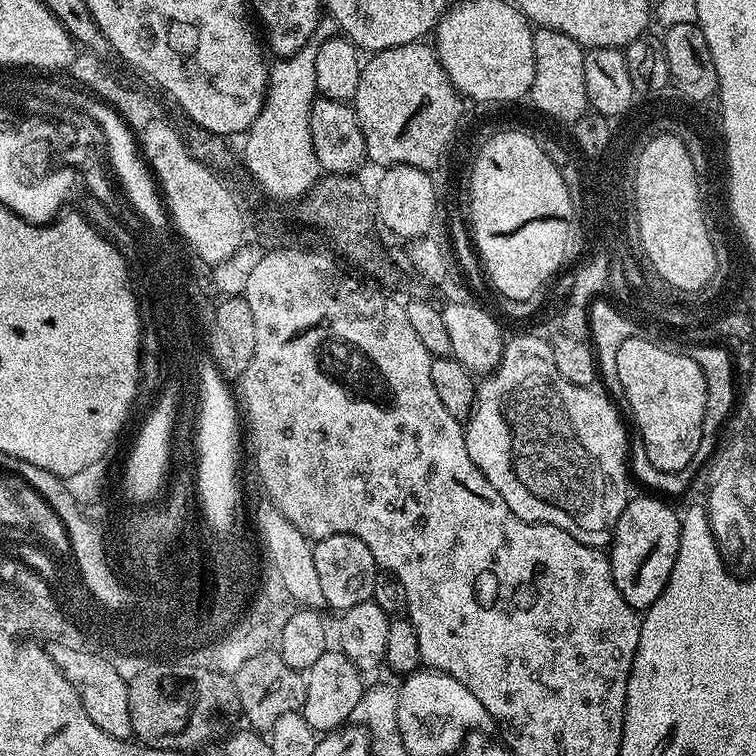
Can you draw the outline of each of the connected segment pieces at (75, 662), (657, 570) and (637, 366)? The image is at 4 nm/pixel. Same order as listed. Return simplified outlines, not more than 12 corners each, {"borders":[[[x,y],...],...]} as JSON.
{"borders":[[[53,643],[50,655],[90,722],[133,739],[128,680],[98,652]],[[633,495],[612,532],[614,586],[637,610],[664,593],[681,517]],[[640,337],[616,351],[623,403],[657,472],[692,468],[706,378]]]}

